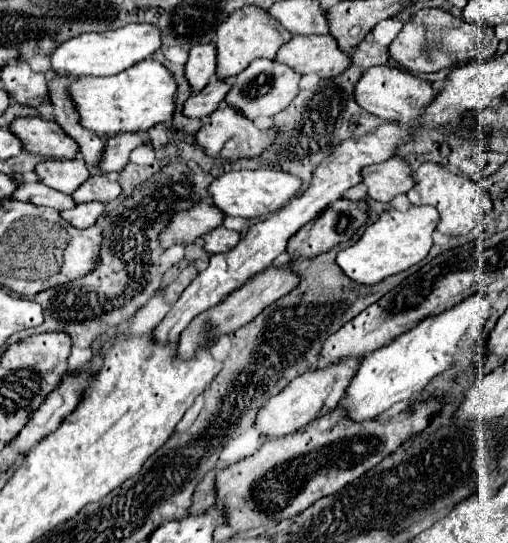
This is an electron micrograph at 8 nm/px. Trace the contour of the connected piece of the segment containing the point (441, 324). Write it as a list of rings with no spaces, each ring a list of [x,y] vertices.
[[[475,294],[473,298],[467,298],[465,302],[457,304],[457,308],[425,318],[423,322],[419,322],[419,326],[415,326],[407,334],[401,334],[401,338],[395,338],[389,346],[367,354],[357,374],[351,378],[345,390],[345,398],[339,402],[347,418],[351,422],[375,420],[393,404],[407,402],[411,400],[411,396],[417,396],[431,378],[445,372],[455,362],[453,356],[459,338],[465,334],[467,326],[483,326],[483,322],[489,318],[489,310],[489,300],[479,298]]]

